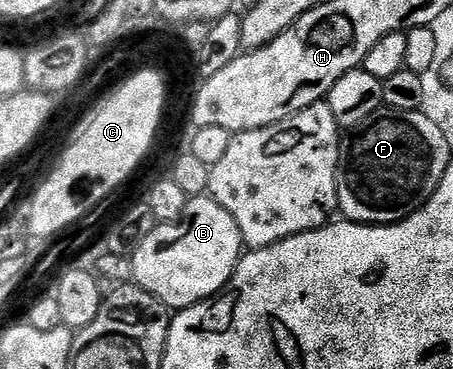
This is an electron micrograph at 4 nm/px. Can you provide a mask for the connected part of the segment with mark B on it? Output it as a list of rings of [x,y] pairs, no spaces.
[[[208,196],[190,198],[185,215],[179,221],[166,226],[158,224],[151,236],[147,236],[143,244],[139,244],[132,256],[133,282],[151,296],[158,298],[170,311],[185,310],[220,294],[229,283],[229,277],[233,275],[233,270],[242,257],[243,243],[239,224],[231,220],[231,212],[227,212],[227,208],[223,208],[215,199]]]

